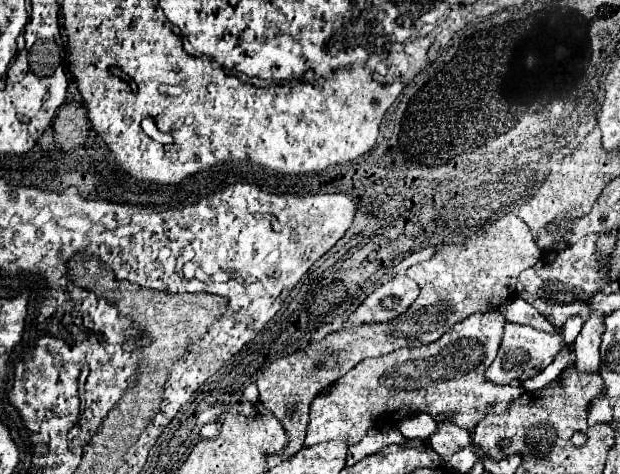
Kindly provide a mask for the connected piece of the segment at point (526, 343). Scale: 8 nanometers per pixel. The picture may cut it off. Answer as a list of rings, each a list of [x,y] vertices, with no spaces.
[[[508,322],[504,338],[502,338],[502,348],[498,350],[498,356],[494,358],[494,364],[486,370],[486,378],[494,380],[496,384],[522,386],[528,378],[542,372],[562,350],[570,350],[570,346],[564,344],[560,334],[546,334],[546,332],[538,332],[530,326],[520,326],[520,324]]]

